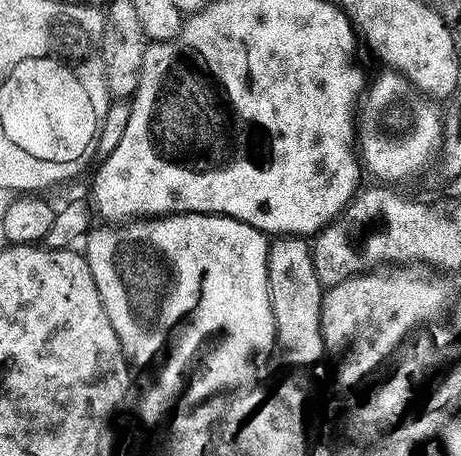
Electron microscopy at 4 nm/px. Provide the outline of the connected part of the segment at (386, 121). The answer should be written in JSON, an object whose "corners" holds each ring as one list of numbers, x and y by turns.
{"corners":[[395,69,384,72,380,86,376,86,376,94,381,99,379,106,367,121,363,121,363,158,376,180,385,183,414,180,435,151,443,125,442,110,438,109,434,98,415,89,411,81]]}

